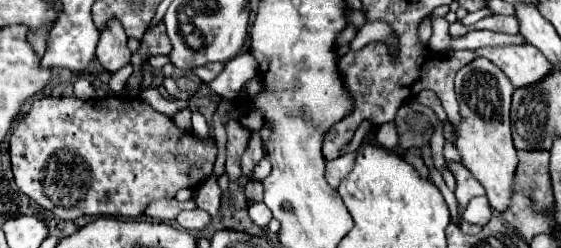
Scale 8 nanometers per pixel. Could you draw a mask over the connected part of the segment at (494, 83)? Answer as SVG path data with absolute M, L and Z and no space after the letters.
M475 58L473 62L469 62L469 66L463 66L455 76L455 92L461 122L451 124L455 136L453 142L463 166L483 184L489 204L499 212L509 206L513 172L519 162L509 126L509 106L513 90L515 88L509 82L507 74L499 66L493 66L493 62L489 62L487 58Z

